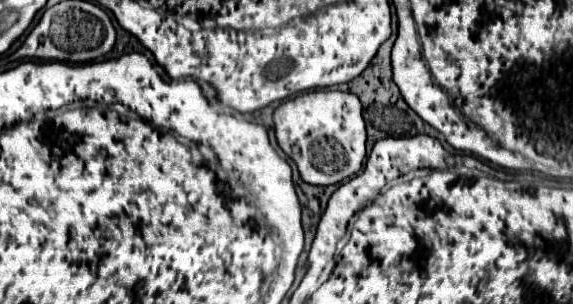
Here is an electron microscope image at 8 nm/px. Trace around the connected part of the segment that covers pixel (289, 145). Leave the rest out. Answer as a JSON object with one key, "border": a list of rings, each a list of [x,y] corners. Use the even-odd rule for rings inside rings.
{"border":[[[314,90],[298,94],[296,98],[290,98],[276,108],[274,126],[280,148],[296,162],[304,182],[314,186],[330,186],[360,172],[362,162],[366,158],[366,122],[362,118],[362,104],[352,92]]]}

